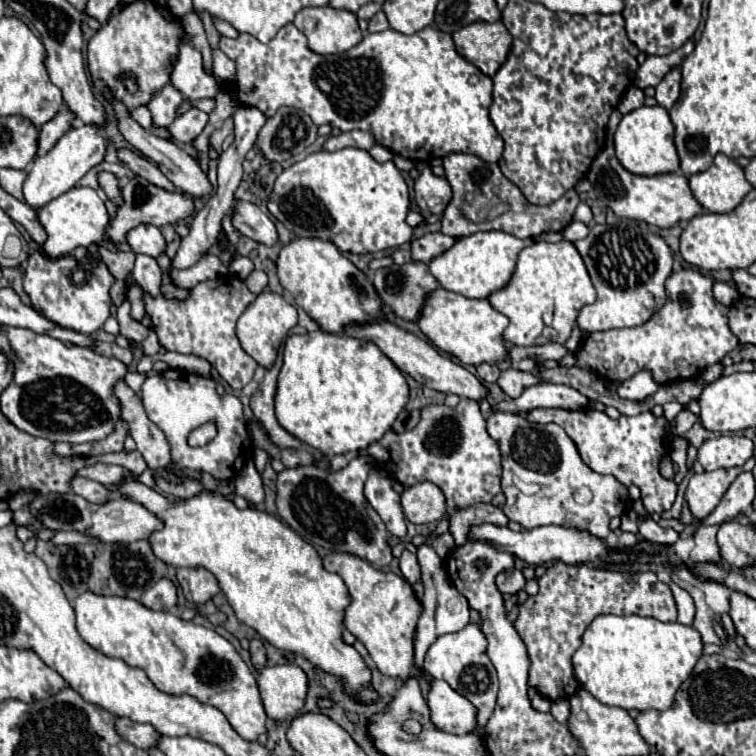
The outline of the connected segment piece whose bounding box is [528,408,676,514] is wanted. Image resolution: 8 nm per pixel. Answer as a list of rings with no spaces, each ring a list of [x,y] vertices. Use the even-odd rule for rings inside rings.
[[[536,408],[528,412],[530,422],[540,424],[560,424],[566,434],[576,442],[578,452],[582,460],[594,470],[594,472],[606,472],[618,478],[624,486],[636,484],[642,492],[642,502],[650,514],[664,510],[670,510],[676,498],[676,484],[672,480],[666,480],[658,472],[660,458],[666,454],[668,446],[664,440],[664,426],[666,420],[656,418],[652,412],[642,412],[638,416],[620,416],[618,420],[608,418],[604,412],[586,408],[578,412],[568,410],[554,410],[554,408]]]

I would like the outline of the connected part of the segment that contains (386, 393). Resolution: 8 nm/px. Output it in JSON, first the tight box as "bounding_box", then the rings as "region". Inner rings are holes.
{"bounding_box":[274,330,408,458],"region":[[[318,330],[314,334],[290,336],[284,344],[284,364],[278,374],[274,398],[276,418],[284,430],[294,434],[308,446],[320,450],[328,458],[336,454],[358,452],[368,444],[380,440],[384,432],[392,428],[406,402],[408,384],[404,374],[372,342]]]}

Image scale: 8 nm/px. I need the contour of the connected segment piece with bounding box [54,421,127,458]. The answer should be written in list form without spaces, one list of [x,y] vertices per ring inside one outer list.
[[[118,421],[115,431],[108,434],[108,438],[100,440],[100,442],[92,442],[92,444],[68,444],[68,442],[56,442],[56,454],[64,454],[64,456],[98,456],[98,454],[108,454],[108,452],[122,452],[124,441],[127,437],[127,429],[122,421]]]

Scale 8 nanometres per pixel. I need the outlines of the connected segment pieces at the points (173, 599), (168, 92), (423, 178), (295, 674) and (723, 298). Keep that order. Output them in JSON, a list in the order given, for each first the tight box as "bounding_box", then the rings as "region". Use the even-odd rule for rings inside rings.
[{"bounding_box":[142,578,178,612],"region":[[[162,578],[160,582],[156,582],[142,596],[142,604],[146,608],[150,608],[150,610],[166,610],[166,612],[170,612],[170,610],[176,608],[176,602],[178,602],[176,586],[168,578]]]},{"bounding_box":[146,82,180,126],"region":[[[168,82],[168,86],[164,86],[164,90],[160,90],[160,94],[156,94],[156,98],[152,98],[152,102],[148,102],[146,108],[152,112],[152,120],[156,126],[168,126],[174,120],[178,104],[180,94],[172,86],[172,82]]]},{"bounding_box":[414,164,452,214],"region":[[[418,164],[416,166],[420,176],[414,182],[414,200],[416,204],[430,214],[442,214],[444,208],[448,206],[452,198],[452,188],[446,178],[434,176],[428,164]]]},{"bounding_box":[258,666,308,722],"region":[[[268,666],[258,678],[260,696],[266,698],[266,714],[272,722],[286,720],[304,708],[308,676],[300,666]]]},{"bounding_box":[714,282,740,306],"region":[[[716,282],[716,284],[714,284],[714,298],[716,298],[720,304],[730,306],[738,296],[740,296],[740,294],[738,294],[738,290],[736,290],[734,286],[730,286],[730,284],[726,284],[726,282]]]}]

